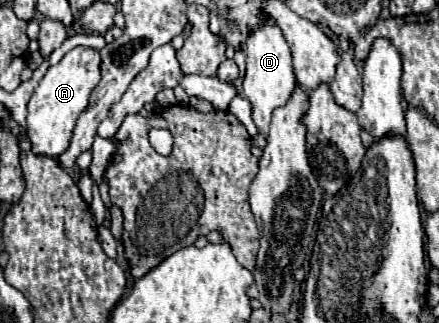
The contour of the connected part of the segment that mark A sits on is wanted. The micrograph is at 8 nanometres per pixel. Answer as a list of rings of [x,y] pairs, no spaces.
[[[89,47],[71,49],[57,65],[49,67],[45,77],[39,81],[35,93],[27,103],[27,137],[31,141],[31,151],[39,157],[57,159],[67,147],[73,133],[73,125],[79,113],[87,107],[89,93],[101,79],[99,75],[99,51]]]

